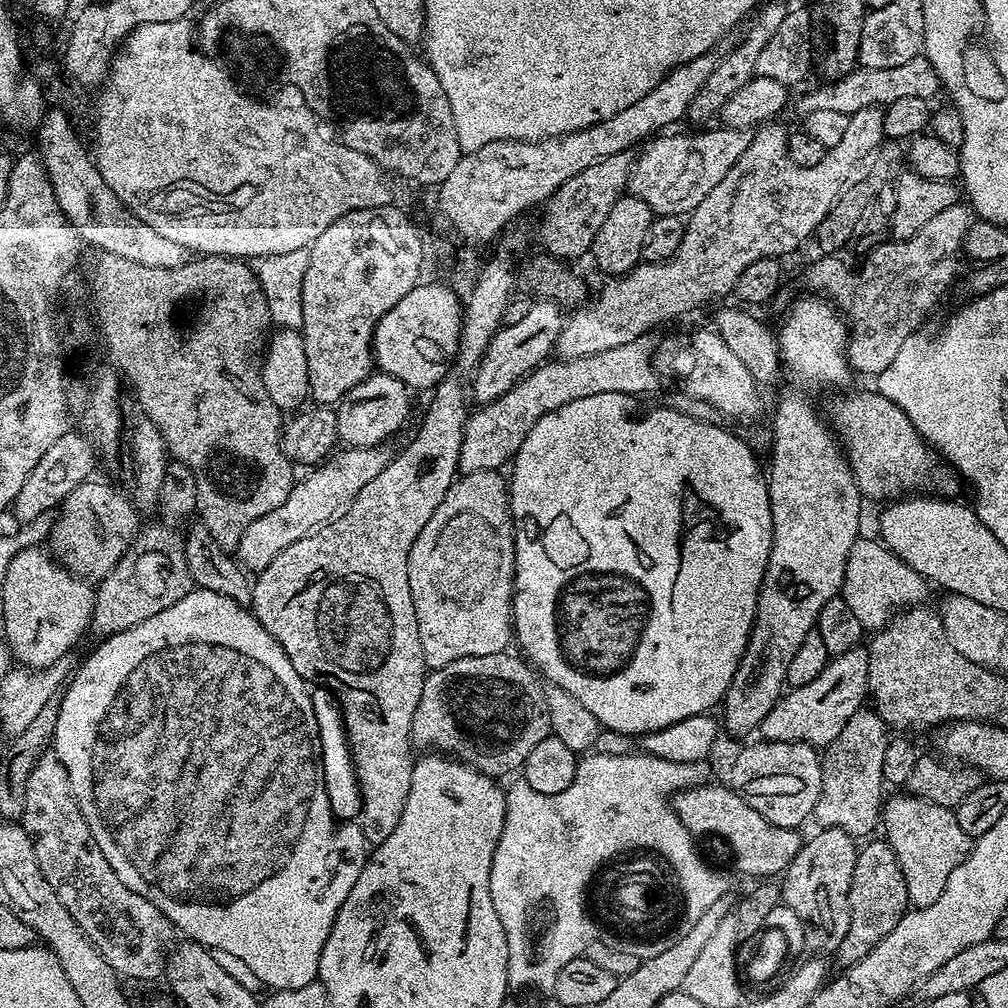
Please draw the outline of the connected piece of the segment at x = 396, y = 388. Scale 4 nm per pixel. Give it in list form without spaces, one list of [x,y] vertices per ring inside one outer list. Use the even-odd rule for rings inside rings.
[[[383,374],[367,376],[358,386],[354,386],[342,397],[336,408],[338,418],[339,443],[350,448],[379,448],[408,420],[408,395],[410,389],[398,378]]]

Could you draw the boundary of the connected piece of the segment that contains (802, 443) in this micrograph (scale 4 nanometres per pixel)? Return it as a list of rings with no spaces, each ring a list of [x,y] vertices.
[[[784,396],[776,404],[776,413],[772,416],[772,428],[772,436],[776,441],[772,444],[772,465],[767,465],[766,468],[768,493],[770,494],[770,514],[772,515],[772,549],[770,550],[764,581],[758,594],[756,617],[748,635],[748,645],[738,662],[738,670],[734,670],[734,678],[730,682],[722,701],[722,709],[724,708],[723,731],[725,733],[726,731],[733,732],[736,736],[744,736],[747,732],[748,735],[755,733],[756,728],[762,722],[762,718],[766,718],[766,714],[770,714],[772,707],[779,702],[786,688],[786,670],[790,667],[790,661],[794,658],[798,646],[802,646],[802,638],[806,638],[806,634],[814,631],[818,614],[822,614],[822,606],[826,606],[826,602],[830,602],[834,597],[841,595],[844,586],[844,575],[846,574],[846,560],[850,558],[850,546],[854,546],[854,542],[861,535],[860,503],[862,503],[862,497],[858,490],[858,482],[854,478],[852,468],[848,465],[848,459],[844,457],[844,449],[840,447],[840,441],[835,431],[826,423],[825,417],[823,420],[816,413],[815,406],[806,397]]]

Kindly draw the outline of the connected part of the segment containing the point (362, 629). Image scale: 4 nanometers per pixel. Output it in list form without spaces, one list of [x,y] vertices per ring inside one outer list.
[[[449,371],[448,375],[436,385],[432,401],[428,404],[428,409],[424,412],[424,421],[420,424],[420,429],[416,432],[416,437],[404,448],[404,453],[393,455],[391,462],[374,478],[374,482],[366,482],[362,490],[354,498],[350,507],[337,516],[334,520],[329,520],[326,524],[321,524],[316,531],[311,532],[306,538],[294,542],[294,546],[286,546],[270,566],[266,566],[255,577],[252,584],[251,611],[256,620],[271,634],[282,646],[286,658],[290,658],[290,666],[298,670],[298,674],[305,682],[312,686],[328,688],[336,696],[338,704],[343,711],[345,734],[348,740],[348,749],[352,755],[352,764],[356,770],[358,786],[361,790],[361,810],[358,823],[364,839],[369,845],[375,846],[386,842],[390,834],[394,834],[394,826],[398,826],[398,818],[402,818],[402,810],[406,806],[406,798],[410,798],[410,778],[412,777],[412,765],[414,763],[414,749],[412,746],[412,723],[414,722],[414,710],[418,710],[418,698],[422,698],[422,686],[426,675],[426,665],[422,654],[422,642],[418,638],[418,618],[414,614],[414,602],[410,594],[410,574],[408,573],[408,559],[410,550],[414,546],[414,538],[422,534],[422,526],[430,522],[434,515],[434,510],[438,510],[438,502],[446,498],[446,490],[458,478],[460,467],[460,451],[462,450],[462,434],[470,415],[470,380],[466,375]]]

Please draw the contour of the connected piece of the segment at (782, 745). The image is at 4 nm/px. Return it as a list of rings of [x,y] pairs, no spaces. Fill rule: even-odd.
[[[756,740],[751,743],[737,754],[732,764],[732,791],[754,806],[754,810],[774,826],[799,829],[800,823],[815,813],[816,803],[822,794],[824,765],[821,753],[813,745],[802,744],[799,740]]]

